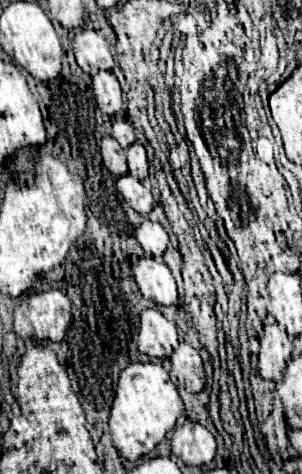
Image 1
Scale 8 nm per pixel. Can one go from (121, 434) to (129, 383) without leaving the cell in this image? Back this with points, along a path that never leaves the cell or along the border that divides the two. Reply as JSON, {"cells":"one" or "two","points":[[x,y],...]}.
{"cells":"one","points":[[125,425]]}

